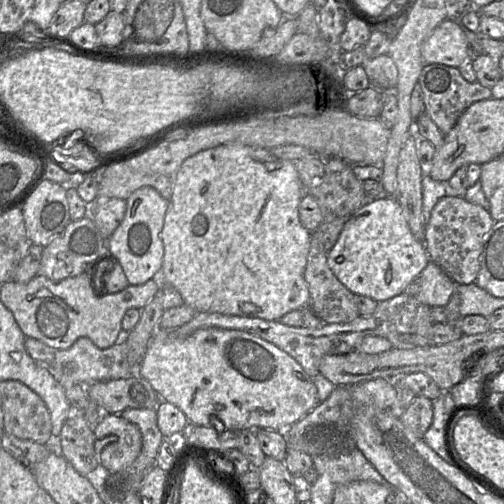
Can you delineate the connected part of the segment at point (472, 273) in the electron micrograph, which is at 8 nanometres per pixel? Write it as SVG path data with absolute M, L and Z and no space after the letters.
M445 196L431 211L423 233L423 243L429 260L437 264L456 284L475 283L480 270L480 255L494 220L489 211L469 203L464 197Z

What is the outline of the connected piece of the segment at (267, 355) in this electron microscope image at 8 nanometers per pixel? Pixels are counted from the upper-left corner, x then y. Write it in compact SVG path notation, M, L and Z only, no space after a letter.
M158 328L151 337L139 366L139 375L145 378L160 399L178 407L190 423L224 430L268 429L284 431L301 420L316 405L317 388L303 367L289 354L259 336L238 329L205 328L185 338Z

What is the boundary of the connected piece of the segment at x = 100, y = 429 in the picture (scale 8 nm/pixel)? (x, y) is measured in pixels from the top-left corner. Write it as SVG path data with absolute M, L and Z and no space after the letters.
M103 414L94 424L93 432L96 439L103 441L98 463L109 473L125 469L141 452L142 435L138 426L120 414Z

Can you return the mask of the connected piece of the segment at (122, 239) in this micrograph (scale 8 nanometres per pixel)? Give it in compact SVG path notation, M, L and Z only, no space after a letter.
M150 186L135 190L126 199L126 212L120 225L107 240L107 248L110 254L120 263L130 285L142 285L152 279L158 271L162 272L164 259L164 244L161 239L161 231L168 208L168 200Z

